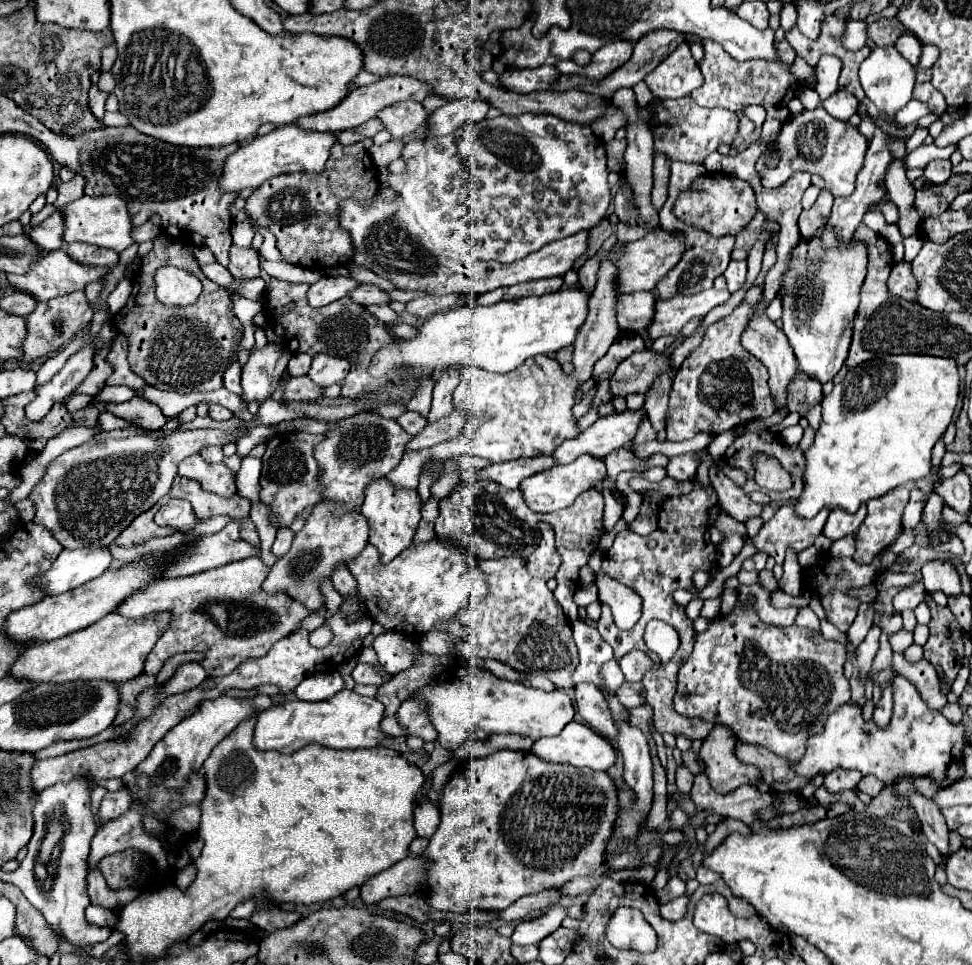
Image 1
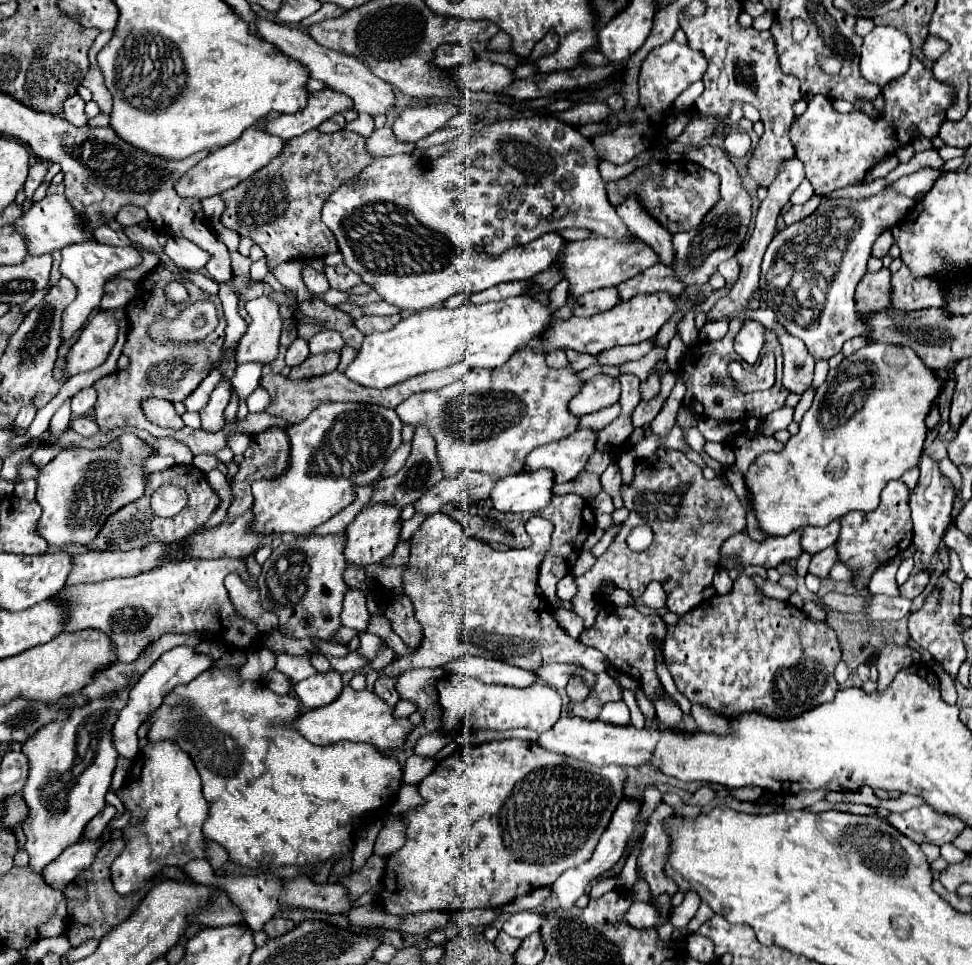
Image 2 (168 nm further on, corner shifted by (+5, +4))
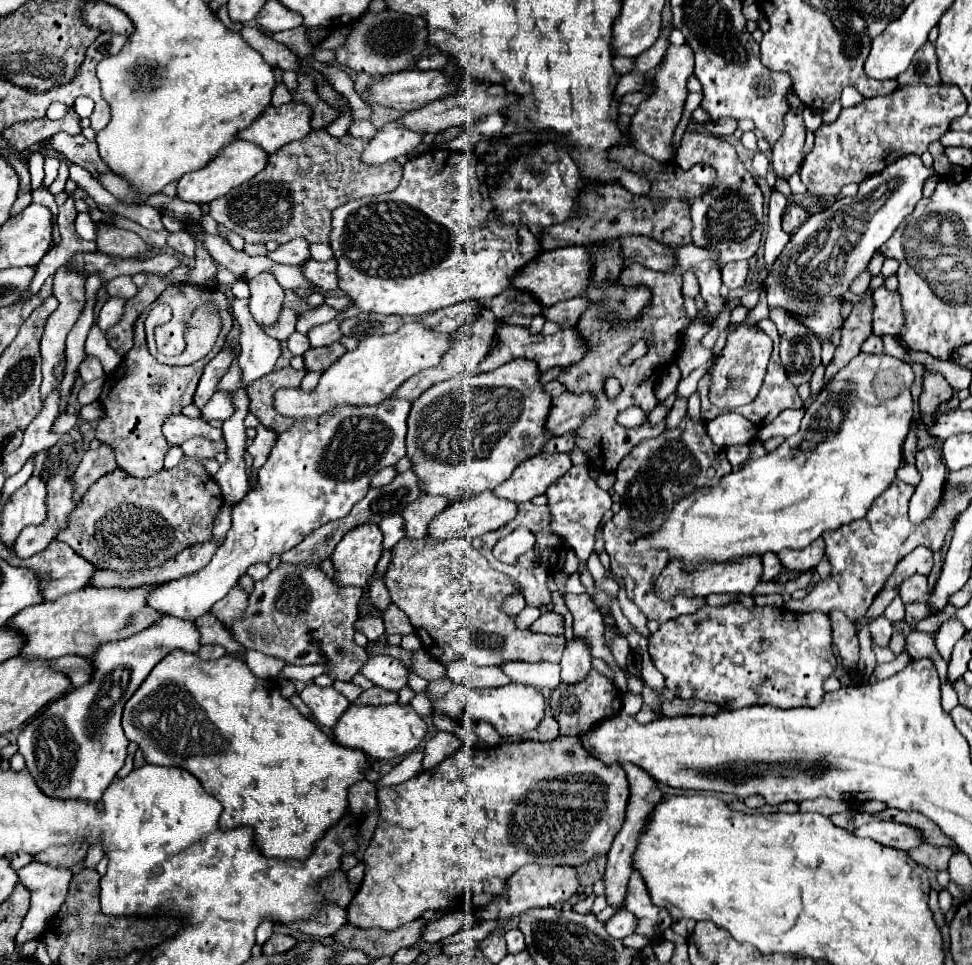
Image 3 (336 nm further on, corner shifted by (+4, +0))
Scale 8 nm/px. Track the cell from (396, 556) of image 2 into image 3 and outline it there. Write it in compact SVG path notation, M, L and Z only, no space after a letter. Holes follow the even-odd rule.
M373 576L369 582L369 598L379 610L385 610L391 604L389 590L385 588L385 576Z

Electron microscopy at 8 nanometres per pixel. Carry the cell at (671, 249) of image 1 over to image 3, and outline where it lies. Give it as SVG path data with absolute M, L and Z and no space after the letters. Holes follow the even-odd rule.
M567 246L567 248L555 248L555 250L545 250L541 256L537 256L533 262L529 262L515 278L513 286L519 290L527 290L533 294L543 306L553 306L561 300L571 300L577 298L589 288L589 280L593 280L593 264L589 250L585 246Z

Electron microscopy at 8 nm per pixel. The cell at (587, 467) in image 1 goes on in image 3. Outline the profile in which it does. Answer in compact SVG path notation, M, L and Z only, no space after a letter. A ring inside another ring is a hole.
M481 492L475 498L453 502L445 512L441 512L431 524L429 524L429 538L447 540L447 538L475 538L485 532L497 530L511 522L517 516L517 504L511 504L509 500L501 500L499 496L493 496L493 492Z

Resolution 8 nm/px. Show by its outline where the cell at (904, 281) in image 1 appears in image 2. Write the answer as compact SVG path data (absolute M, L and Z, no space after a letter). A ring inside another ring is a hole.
M882 268L876 274L866 272L856 288L856 314L860 320L868 320L872 314L884 310L888 306L888 282L890 270Z

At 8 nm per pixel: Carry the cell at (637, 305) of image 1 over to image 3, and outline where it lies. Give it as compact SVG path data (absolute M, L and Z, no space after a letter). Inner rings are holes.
M573 298L573 300L565 300L565 302L557 302L549 308L543 308L543 314L547 316L547 320L557 322L561 326L575 326L581 318L581 314L587 310L589 300L585 298Z

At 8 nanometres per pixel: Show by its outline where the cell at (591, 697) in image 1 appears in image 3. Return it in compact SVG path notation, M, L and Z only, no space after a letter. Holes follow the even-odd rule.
M575 638L565 646L561 658L561 680L565 684L577 684L579 680L585 680L589 670L591 670L591 654L587 642Z

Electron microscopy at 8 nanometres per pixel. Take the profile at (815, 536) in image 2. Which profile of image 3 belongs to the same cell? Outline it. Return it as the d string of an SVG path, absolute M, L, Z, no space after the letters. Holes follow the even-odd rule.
M813 540L813 544L793 552L789 548L785 548L785 552L779 552L779 558L783 562L783 566L787 570L795 570L795 572L803 572L809 568L815 568L825 556L825 542L821 540Z

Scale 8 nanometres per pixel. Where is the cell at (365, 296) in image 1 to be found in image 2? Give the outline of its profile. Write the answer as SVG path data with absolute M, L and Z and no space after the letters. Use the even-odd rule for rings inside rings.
M340 264L340 266L324 266L324 274L326 274L328 282L330 282L330 288L334 288L334 290L344 292L344 290L350 290L352 286L360 284L360 278L344 264Z

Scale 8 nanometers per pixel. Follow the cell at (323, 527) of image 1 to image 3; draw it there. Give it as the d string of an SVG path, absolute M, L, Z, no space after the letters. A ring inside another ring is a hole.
M279 564L267 578L255 582L245 618L237 620L231 626L231 632L247 650L259 650L263 654L283 658L289 664L327 664L331 668L329 674L335 680L351 680L369 658L365 648L353 642L353 620L359 616L359 598L359 588L341 588L335 580L327 578L321 564Z

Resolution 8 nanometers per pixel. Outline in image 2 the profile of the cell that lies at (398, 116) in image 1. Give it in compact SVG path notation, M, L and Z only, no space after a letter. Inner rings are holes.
M258 20L256 24L260 24L260 34L262 34L264 40L268 40L270 44L280 48L284 54L292 56L294 60L302 62L302 66L306 66L310 70L312 78L322 80L324 84L328 84L336 92L352 96L354 108L358 112L366 112L366 114L374 116L374 114L384 114L388 108L394 106L392 86L388 82L372 76L372 72L368 72L368 68L360 60L356 60L354 56L344 56L336 50L328 50L328 48L320 46L316 40L312 40L306 32L302 32L298 28L290 28L290 26L268 22L268 20Z

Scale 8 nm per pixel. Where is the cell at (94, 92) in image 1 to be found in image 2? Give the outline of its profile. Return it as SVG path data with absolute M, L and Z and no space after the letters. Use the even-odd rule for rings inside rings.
M78 94L66 98L66 100L64 100L64 108L62 108L62 112L58 114L58 118L68 120L68 122L74 124L74 126L84 126L84 124L88 124L88 116L84 114L84 102L82 102L82 98L80 98Z

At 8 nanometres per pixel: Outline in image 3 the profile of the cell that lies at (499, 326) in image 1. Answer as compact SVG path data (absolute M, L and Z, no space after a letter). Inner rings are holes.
M421 322L403 324L395 334L367 336L357 350L345 352L329 370L321 374L315 392L307 394L301 388L283 388L275 392L275 408L283 416L313 418L341 404L379 404L387 400L407 378L421 370L441 364L441 356L449 350L449 336L453 332L431 332Z

